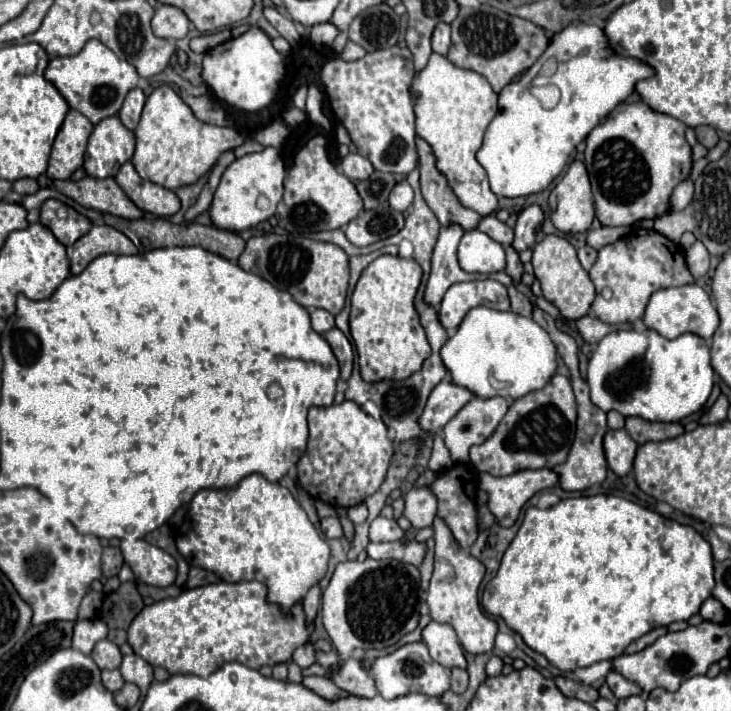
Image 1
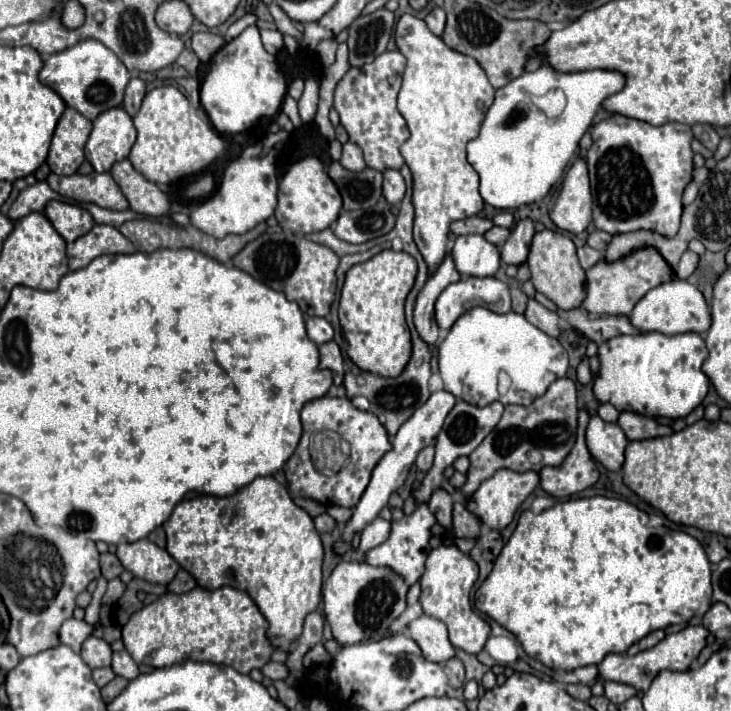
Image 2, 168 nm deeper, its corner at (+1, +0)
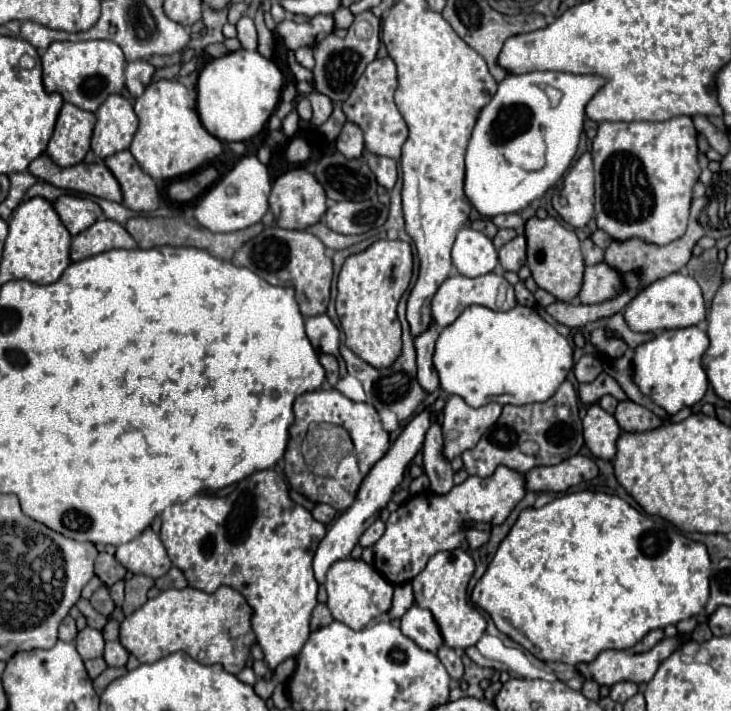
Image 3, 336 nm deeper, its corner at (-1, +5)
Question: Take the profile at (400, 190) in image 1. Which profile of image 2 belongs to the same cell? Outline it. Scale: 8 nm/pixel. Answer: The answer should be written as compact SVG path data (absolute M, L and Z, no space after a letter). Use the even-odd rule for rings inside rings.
M388 170L384 172L384 198L388 200L388 204L400 204L402 198L406 194L406 184L404 178L398 170Z

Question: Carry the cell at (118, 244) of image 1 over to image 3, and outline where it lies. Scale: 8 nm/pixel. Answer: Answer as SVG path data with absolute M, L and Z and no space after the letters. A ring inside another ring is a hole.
M98 219L92 227L88 227L86 231L78 233L72 239L70 259L82 261L110 249L134 249L134 247L136 241L120 223L110 219Z

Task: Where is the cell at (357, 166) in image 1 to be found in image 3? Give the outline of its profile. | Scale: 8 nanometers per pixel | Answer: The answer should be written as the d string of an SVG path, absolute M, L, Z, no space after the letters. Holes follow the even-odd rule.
M346 121L346 125L342 127L340 135L336 137L336 149L346 155L348 159L354 159L354 157L362 157L362 151L364 151L364 139L362 139L362 129L352 123L352 121Z

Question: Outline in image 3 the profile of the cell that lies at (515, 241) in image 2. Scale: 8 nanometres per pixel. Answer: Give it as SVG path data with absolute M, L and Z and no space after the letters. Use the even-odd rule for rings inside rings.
M518 235L516 239L508 241L498 251L498 261L504 271L518 271L526 261L526 239L524 235Z

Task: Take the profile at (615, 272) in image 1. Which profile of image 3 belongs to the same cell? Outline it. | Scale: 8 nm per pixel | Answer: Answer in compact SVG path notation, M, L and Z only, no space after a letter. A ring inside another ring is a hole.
M598 263L598 265L586 267L584 283L578 293L578 299L586 305L602 303L616 297L622 289L624 285L622 285L620 273L606 263Z

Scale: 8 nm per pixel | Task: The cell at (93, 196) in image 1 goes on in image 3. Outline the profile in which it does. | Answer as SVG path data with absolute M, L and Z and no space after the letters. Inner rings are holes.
M46 155L34 159L28 167L28 171L32 169L38 179L44 179L46 183L52 183L66 191L78 191L122 203L120 185L104 163L78 163L72 167L60 167L48 159L42 161L42 157Z

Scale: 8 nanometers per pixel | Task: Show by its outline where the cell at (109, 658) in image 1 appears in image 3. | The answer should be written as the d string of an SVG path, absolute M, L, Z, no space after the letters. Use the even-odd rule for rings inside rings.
M84 627L78 635L76 635L76 649L80 653L82 659L96 659L102 657L104 651L104 637L98 629L92 627Z

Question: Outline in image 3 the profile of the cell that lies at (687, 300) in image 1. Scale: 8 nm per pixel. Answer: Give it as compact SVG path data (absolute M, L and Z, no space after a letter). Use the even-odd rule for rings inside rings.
M670 273L670 275L650 283L624 309L624 319L626 319L628 327L638 333L692 327L692 325L698 325L704 317L706 317L706 307L704 307L700 285L690 275L682 275L682 273Z

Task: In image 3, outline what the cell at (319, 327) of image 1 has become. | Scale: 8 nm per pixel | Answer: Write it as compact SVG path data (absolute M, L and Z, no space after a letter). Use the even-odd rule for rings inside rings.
M328 315L308 317L306 319L306 335L308 335L312 347L316 349L316 353L334 355L342 363L342 357L338 353L338 335L340 333Z

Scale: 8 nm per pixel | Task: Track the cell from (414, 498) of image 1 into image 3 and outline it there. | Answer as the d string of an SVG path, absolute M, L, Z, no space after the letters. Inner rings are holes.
M452 395L444 407L442 429L444 429L444 455L454 459L466 449L472 449L482 433L496 423L502 407L498 403L488 403L478 409L464 403L462 397Z

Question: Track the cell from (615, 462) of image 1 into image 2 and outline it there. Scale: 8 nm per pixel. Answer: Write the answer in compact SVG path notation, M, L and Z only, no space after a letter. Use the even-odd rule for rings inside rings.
M594 414L586 430L586 442L594 460L598 460L606 470L614 472L622 468L628 438L618 424L608 424Z

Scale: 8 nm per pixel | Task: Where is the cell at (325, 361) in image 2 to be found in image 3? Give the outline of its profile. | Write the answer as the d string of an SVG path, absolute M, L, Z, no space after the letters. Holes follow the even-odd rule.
M320 355L320 363L326 369L326 381L334 387L338 383L338 361L332 355Z

